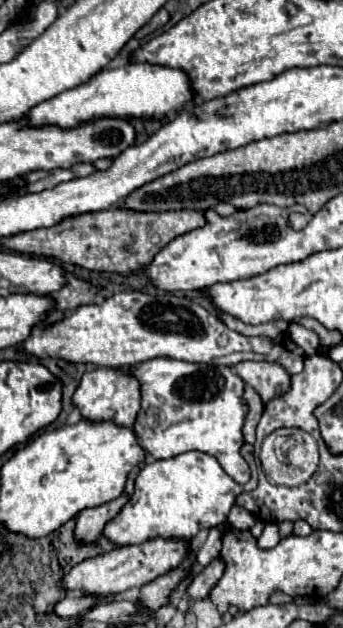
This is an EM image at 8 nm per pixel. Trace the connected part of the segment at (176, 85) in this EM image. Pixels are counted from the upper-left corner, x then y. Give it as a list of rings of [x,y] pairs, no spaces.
[[[127,64],[115,70],[101,70],[91,82],[71,88],[51,100],[31,108],[27,118],[33,126],[57,124],[61,128],[73,128],[79,122],[89,122],[101,116],[115,118],[165,118],[181,108],[191,106],[193,92],[189,78],[183,70],[153,66],[153,64]]]

